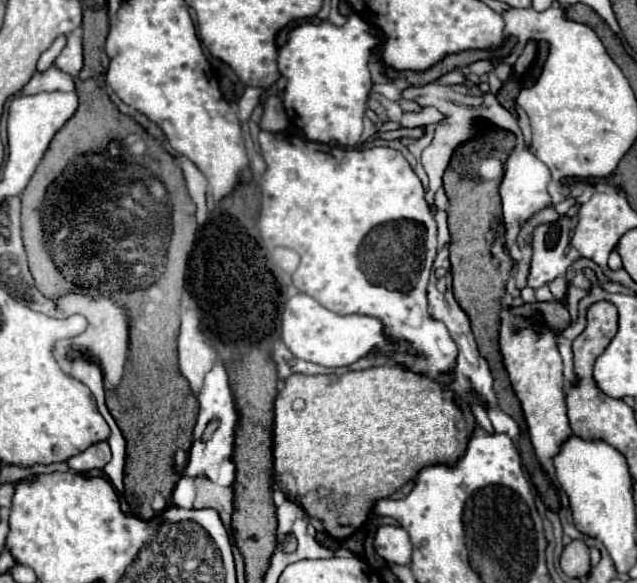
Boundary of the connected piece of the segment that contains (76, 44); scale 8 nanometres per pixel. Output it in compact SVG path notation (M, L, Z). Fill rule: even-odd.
M70 33L68 43L66 43L64 51L58 55L54 65L58 69L70 73L72 77L78 77L78 73L82 71L82 63L84 63L84 59L82 59L82 37Z

